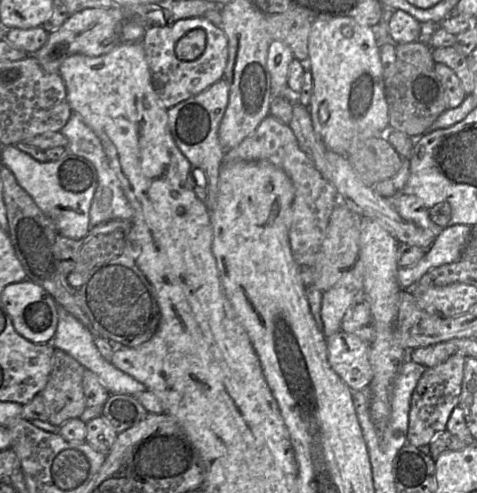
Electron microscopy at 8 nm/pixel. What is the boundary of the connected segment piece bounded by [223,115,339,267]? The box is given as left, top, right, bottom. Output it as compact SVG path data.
M271 115L267 116L239 145L225 151L223 163L235 161L266 161L288 175L295 190L288 231L291 252L301 267L313 265L339 199L333 184L322 176L311 158L300 148L291 128Z

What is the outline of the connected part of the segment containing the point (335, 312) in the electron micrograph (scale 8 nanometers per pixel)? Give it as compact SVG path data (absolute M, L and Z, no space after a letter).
M333 287L323 292L320 314L326 337L341 330L345 314L360 301L360 298L359 294L346 287Z

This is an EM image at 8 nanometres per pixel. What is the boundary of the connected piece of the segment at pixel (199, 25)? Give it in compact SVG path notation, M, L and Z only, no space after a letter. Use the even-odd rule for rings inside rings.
M204 17L180 19L166 25L150 25L145 29L140 41L145 50L153 88L167 109L201 93L223 79L228 59L228 40L220 26L212 24ZM194 29L205 32L205 49L195 60L181 60L175 55L175 45L182 36Z

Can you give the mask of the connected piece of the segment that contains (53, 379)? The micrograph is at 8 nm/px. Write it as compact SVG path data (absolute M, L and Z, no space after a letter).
M55 349L52 370L41 396L47 407L48 422L59 427L66 421L80 418L86 409L82 379L85 368L74 357L63 350Z

